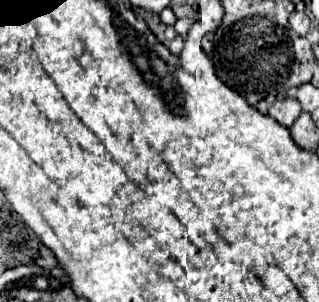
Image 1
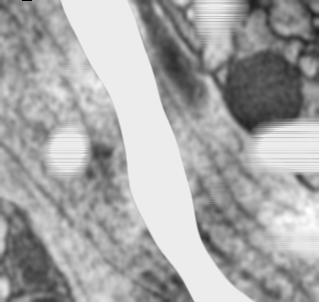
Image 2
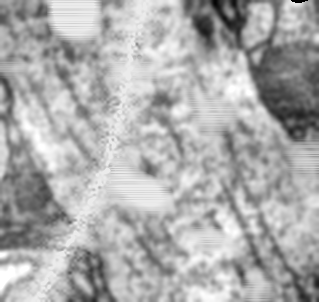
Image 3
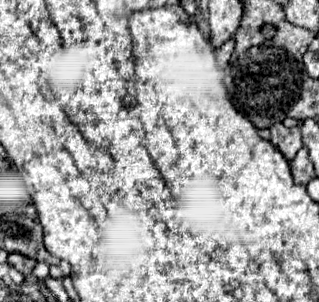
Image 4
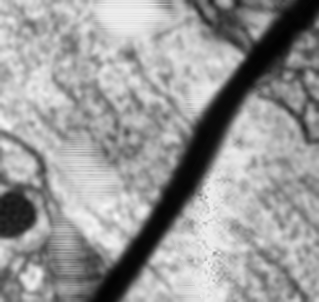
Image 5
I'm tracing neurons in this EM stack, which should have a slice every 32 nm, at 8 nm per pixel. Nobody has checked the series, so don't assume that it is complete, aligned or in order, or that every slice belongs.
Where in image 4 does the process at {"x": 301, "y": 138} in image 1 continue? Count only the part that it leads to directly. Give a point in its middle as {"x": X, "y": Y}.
{"x": 302, "y": 169}

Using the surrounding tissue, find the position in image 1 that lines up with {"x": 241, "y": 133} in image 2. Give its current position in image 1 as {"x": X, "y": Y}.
{"x": 229, "y": 98}

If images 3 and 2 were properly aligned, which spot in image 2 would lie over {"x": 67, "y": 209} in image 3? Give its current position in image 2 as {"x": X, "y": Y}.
{"x": 64, "y": 273}

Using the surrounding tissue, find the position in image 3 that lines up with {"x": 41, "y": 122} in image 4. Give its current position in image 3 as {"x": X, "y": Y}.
{"x": 68, "y": 134}

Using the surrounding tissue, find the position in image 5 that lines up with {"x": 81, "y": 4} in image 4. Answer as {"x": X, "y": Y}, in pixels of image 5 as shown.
{"x": 125, "y": 70}

